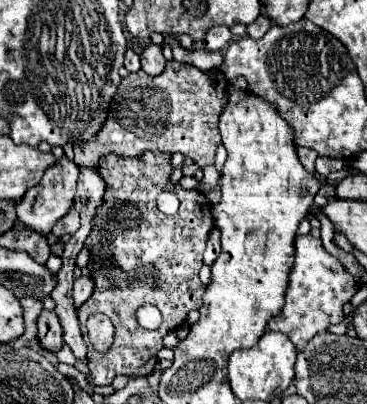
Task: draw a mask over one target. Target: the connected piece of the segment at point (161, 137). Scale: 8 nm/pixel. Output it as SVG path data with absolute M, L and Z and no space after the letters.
M168 64L166 70L160 76L152 78L124 78L108 112L108 120L92 140L84 144L74 146L74 162L76 166L86 166L92 170L98 170L100 158L108 154L126 156L126 158L140 158L144 152L180 152L184 156L190 156L194 164L200 168L214 164L216 148L222 144L220 132L218 132L218 118L224 110L224 104L228 104L228 80L220 70L202 72L194 66L186 64Z

